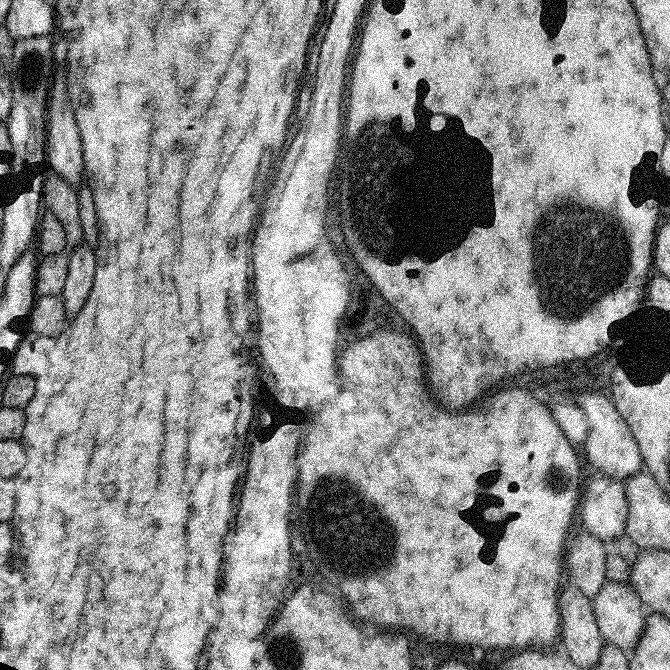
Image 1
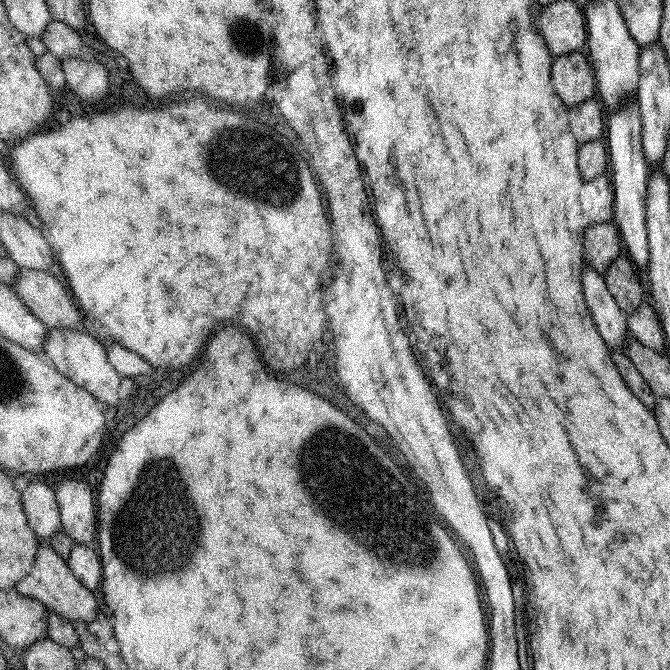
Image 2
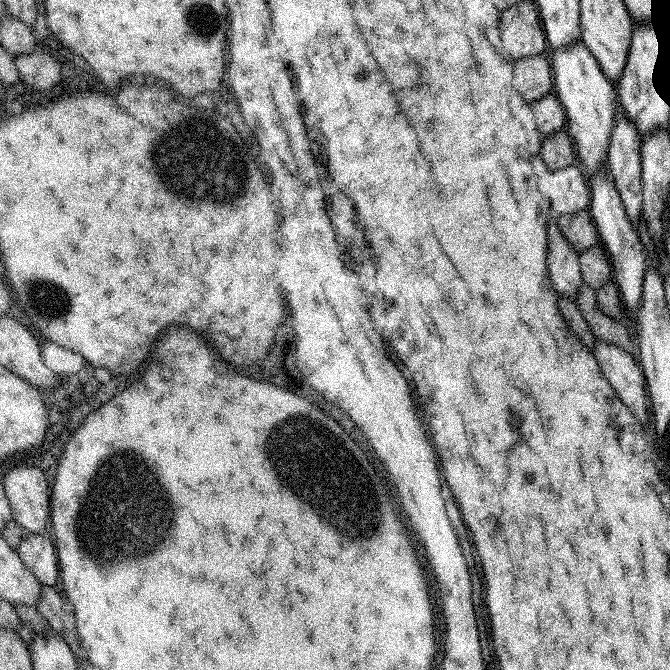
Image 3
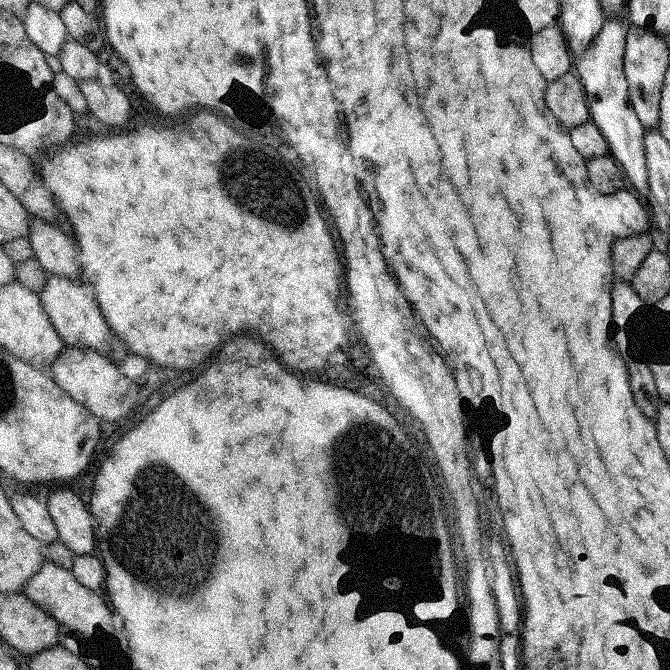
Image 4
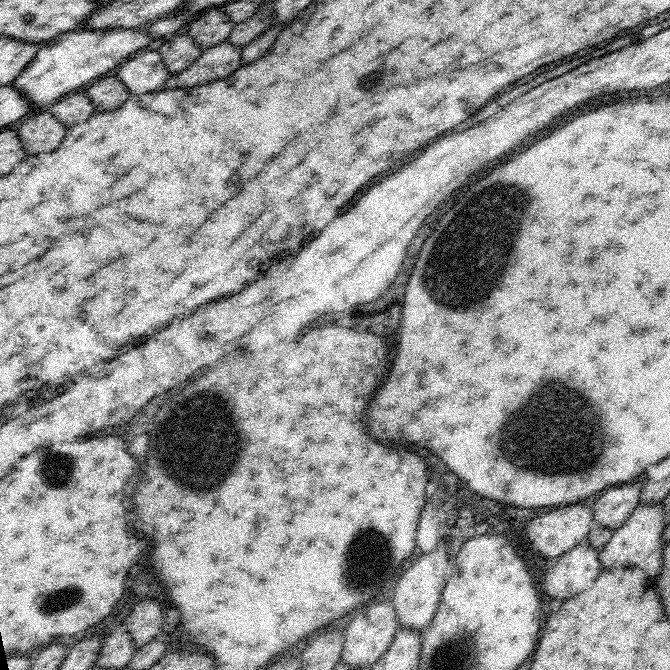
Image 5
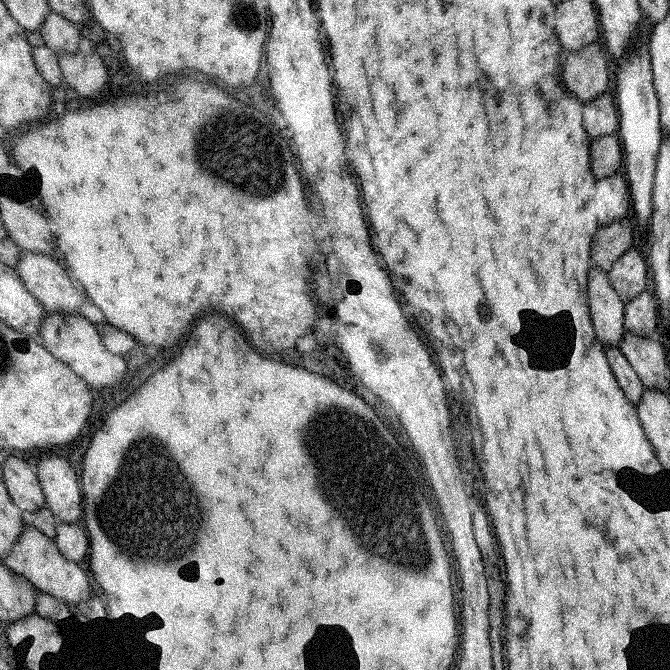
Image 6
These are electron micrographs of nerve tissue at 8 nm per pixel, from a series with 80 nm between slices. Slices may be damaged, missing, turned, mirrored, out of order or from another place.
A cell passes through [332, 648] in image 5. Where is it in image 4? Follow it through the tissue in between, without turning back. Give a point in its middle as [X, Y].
[55, 251]

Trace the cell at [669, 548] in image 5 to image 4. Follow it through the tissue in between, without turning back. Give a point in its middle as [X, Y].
[21, 622]

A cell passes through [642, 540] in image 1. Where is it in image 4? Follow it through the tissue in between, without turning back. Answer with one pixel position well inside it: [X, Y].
[11, 314]

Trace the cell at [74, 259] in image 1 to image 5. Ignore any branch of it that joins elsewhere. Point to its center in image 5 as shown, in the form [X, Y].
[214, 62]

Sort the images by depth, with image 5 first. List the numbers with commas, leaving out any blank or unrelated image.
5, 3, 1, 2, 6, 4

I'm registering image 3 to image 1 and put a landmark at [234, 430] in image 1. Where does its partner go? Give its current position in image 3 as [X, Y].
[342, 190]

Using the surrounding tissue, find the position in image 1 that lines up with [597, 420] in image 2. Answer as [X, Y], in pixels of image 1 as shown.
[136, 174]

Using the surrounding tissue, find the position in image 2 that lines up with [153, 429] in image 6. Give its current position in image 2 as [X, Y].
[167, 456]

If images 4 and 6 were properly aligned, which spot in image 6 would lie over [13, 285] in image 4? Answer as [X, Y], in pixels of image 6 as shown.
[0, 266]

